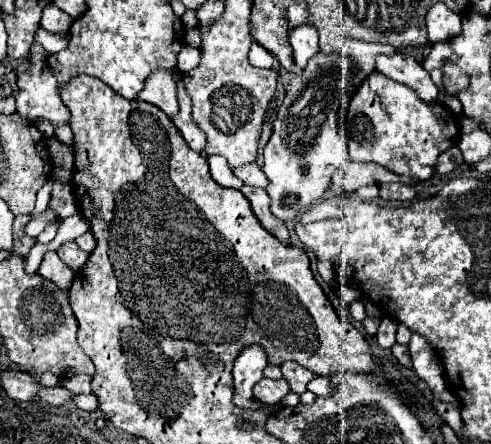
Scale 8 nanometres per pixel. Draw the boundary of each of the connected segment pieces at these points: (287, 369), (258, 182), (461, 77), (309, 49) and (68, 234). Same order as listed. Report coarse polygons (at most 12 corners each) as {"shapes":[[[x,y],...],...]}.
{"shapes":[[[292,361],[282,363],[282,375],[298,395],[316,373]],[[256,163],[234,169],[246,185],[268,187],[268,177]],[[452,61],[442,63],[442,81],[448,95],[468,87],[464,75]],[[310,23],[290,31],[296,67],[318,53],[316,27]],[[72,215],[60,221],[58,235],[48,245],[58,249],[92,231],[88,219]]]}

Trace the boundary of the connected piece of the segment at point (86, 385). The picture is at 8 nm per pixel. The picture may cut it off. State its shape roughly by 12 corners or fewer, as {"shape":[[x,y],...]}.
{"shape":[[90,375],[63,379],[61,385],[74,393],[90,393]]}

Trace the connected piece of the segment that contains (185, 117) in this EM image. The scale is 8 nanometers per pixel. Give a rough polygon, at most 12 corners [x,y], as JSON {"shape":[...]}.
{"shape":[[178,79],[180,113],[172,117],[192,151],[202,153],[204,133],[190,119],[190,97]]}

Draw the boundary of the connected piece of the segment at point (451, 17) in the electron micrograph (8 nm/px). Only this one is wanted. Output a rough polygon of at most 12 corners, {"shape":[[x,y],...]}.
{"shape":[[444,3],[426,13],[432,43],[460,33],[460,15]]}

